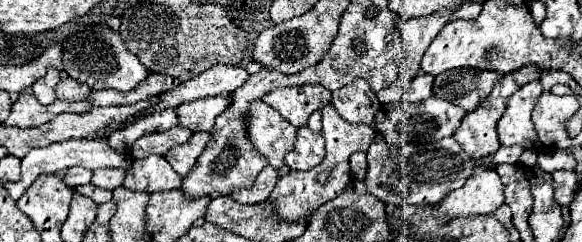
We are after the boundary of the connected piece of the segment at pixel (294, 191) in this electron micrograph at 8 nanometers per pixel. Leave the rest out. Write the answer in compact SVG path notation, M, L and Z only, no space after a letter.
M327 105L323 109L323 139L325 139L325 147L327 147L325 161L309 171L289 171L285 177L281 177L279 183L275 185L275 189L271 191L269 199L263 201L263 205L271 207L269 217L277 217L279 221L289 221L289 223L295 223L295 221L309 223L313 211L319 205L335 199L337 195L341 195L345 191L345 187L351 181L349 157L355 151L367 151L375 139L375 131L369 125L345 121L337 113L337 109L333 109L333 105Z

